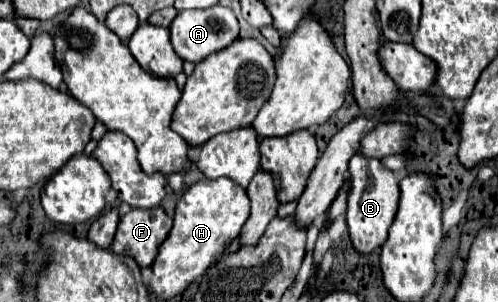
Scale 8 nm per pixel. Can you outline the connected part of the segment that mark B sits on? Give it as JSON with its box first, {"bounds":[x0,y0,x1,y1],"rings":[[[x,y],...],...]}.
{"bounds":[347,153,399,253],"rings":[[[361,153],[351,157],[349,175],[351,175],[351,195],[347,203],[347,225],[351,243],[359,253],[373,253],[387,241],[387,231],[395,219],[399,205],[399,183],[395,175],[381,165],[379,159],[371,159]]]}

